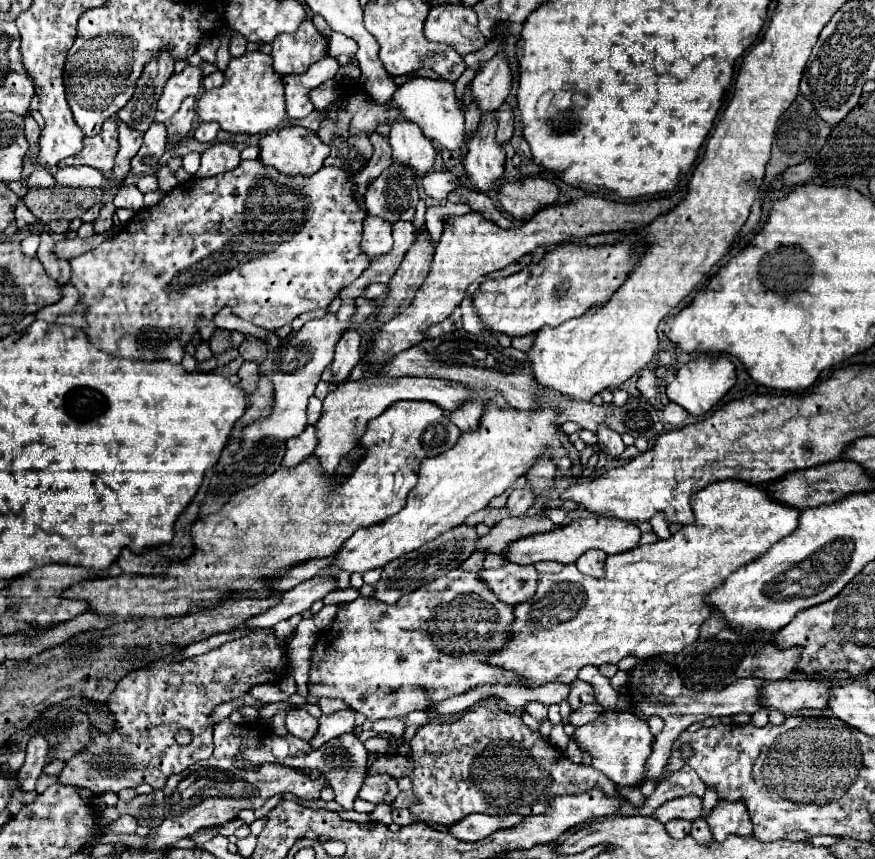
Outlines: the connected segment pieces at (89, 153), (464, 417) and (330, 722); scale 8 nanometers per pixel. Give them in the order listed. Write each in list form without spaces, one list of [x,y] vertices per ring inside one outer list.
[[[108,119],[96,137],[88,137],[84,141],[84,149],[78,155],[60,161],[58,167],[62,169],[68,165],[88,165],[108,175],[114,167],[116,149],[118,149],[118,125],[114,119]]]
[[[464,401],[460,405],[460,409],[450,413],[450,421],[462,433],[468,433],[468,431],[476,429],[478,423],[480,423],[480,417],[482,417],[482,403],[480,401]]]
[[[344,709],[332,715],[322,715],[318,719],[318,733],[312,737],[312,749],[320,749],[324,743],[328,743],[330,739],[336,739],[344,733],[354,733],[356,725],[354,725],[354,711]]]

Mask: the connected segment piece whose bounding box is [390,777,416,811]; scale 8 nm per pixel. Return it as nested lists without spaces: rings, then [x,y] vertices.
[[[404,777],[404,779],[400,779],[398,783],[400,783],[400,795],[398,795],[396,801],[390,805],[392,811],[394,811],[394,809],[408,809],[412,803],[416,803],[416,795],[414,795],[414,791],[412,791],[410,779]]]

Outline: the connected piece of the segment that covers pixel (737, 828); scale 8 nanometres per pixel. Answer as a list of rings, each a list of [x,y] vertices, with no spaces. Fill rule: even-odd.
[[[718,801],[706,821],[716,841],[724,841],[728,835],[752,835],[752,823],[742,801]]]

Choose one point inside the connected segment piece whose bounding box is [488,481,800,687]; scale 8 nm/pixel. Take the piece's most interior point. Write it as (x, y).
(650, 603)

